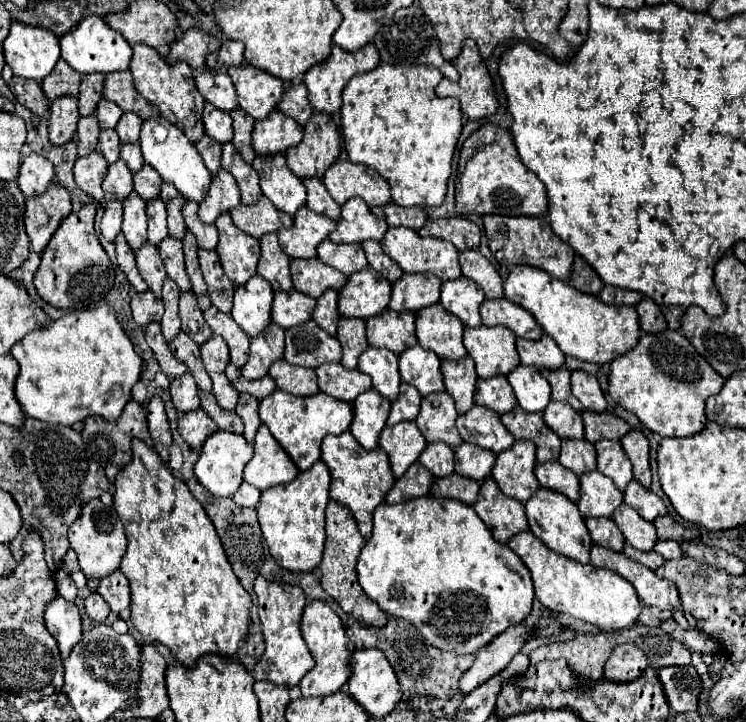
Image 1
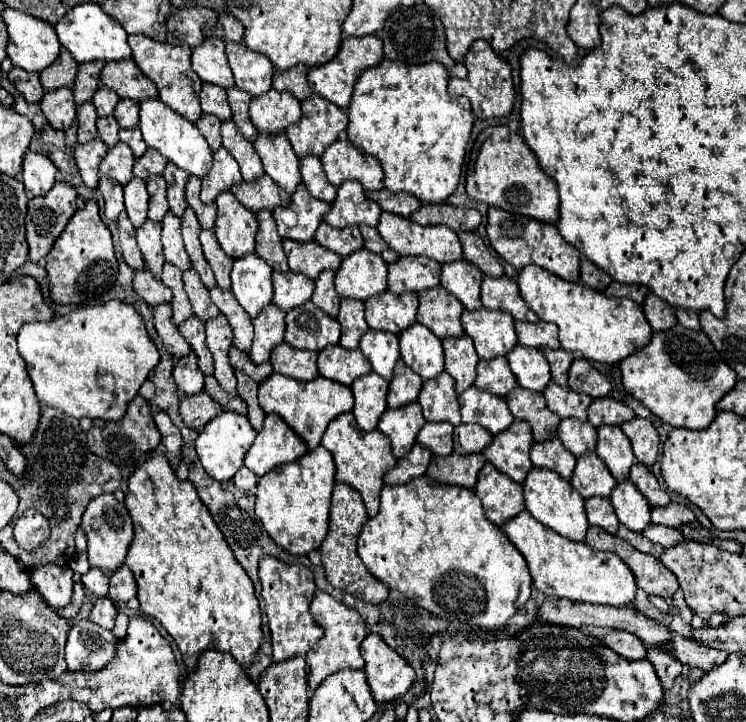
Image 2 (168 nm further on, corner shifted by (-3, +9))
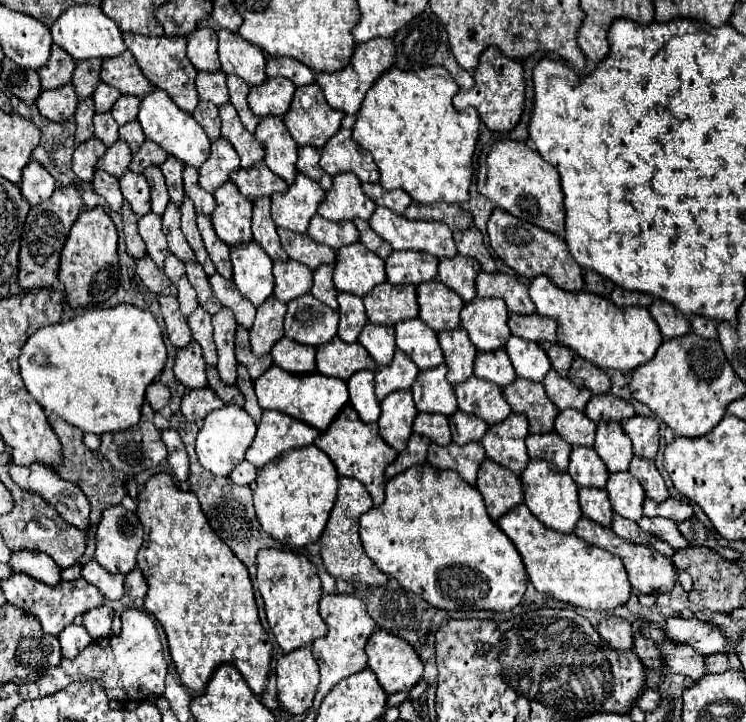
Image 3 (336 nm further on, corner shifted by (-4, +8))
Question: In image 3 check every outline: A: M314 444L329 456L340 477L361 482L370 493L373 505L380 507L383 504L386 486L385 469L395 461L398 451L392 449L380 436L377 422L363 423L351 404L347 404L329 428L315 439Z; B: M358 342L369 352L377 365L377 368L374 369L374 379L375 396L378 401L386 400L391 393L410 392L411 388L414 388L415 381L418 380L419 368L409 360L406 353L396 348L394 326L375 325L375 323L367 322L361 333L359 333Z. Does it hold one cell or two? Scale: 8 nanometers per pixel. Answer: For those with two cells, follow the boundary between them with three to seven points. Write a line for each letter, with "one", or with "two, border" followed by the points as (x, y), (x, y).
A: one
B: two, border (396, 348), (388, 364), (377, 366)

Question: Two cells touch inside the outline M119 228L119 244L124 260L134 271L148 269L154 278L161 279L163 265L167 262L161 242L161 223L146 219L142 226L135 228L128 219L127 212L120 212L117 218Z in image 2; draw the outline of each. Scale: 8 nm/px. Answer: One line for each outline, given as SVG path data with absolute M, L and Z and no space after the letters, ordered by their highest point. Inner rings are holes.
M120 212L117 218L119 244L124 260L134 271L145 269L144 259L136 241L136 228L130 223L127 212Z
M146 219L142 226L136 228L136 241L144 259L145 269L148 269L154 278L161 279L163 265L167 262L161 242L161 223Z

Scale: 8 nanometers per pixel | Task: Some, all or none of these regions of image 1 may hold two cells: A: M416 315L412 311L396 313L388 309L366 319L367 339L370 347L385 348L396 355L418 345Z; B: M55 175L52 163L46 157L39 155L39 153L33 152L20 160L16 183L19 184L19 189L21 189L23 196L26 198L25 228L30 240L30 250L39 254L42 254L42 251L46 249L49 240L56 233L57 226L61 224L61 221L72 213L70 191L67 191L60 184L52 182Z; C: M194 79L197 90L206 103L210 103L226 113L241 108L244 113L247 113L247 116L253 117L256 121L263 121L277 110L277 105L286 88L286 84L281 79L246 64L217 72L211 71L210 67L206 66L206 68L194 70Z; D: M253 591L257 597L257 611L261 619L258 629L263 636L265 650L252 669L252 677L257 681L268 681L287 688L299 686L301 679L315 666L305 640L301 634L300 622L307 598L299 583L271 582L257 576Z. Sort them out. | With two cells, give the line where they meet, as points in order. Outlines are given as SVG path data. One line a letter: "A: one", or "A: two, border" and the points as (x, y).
A: one
B: two, border (51, 181), (38, 195), (26, 198)
C: two, border (228, 70), (227, 73), (234, 86), (236, 99), (240, 107)
D: one

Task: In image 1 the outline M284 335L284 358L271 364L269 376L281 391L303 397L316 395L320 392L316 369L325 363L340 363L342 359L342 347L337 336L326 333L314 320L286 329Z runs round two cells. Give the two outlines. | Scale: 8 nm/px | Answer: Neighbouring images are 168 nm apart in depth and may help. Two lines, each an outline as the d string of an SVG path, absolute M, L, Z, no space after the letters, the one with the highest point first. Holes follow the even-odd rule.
M314 320L284 330L284 359L291 365L318 369L325 363L340 363L342 347L337 336L326 333Z
M284 358L272 363L268 374L278 389L291 395L307 397L320 392L316 370L291 365Z

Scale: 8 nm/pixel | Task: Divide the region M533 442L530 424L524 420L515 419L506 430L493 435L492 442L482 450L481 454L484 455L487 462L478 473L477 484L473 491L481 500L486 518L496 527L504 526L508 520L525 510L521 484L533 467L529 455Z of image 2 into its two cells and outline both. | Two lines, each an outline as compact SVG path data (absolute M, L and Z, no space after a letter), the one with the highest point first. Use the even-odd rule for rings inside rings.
M515 419L506 430L493 435L492 442L481 454L487 462L521 485L533 467L529 455L533 442L530 424Z
M490 462L478 473L477 484L473 488L481 500L486 518L501 527L525 510L523 486L500 472Z

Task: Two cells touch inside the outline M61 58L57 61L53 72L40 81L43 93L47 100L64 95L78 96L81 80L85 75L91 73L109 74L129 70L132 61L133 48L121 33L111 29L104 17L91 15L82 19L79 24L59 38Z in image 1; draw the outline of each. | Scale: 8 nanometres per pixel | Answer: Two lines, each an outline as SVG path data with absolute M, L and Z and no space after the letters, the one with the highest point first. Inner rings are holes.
M91 15L82 19L79 24L59 38L61 58L79 73L109 74L129 70L132 61L133 48L121 33L111 29L104 17Z
M59 58L53 72L40 81L40 85L47 100L53 102L64 95L78 96L83 77L84 75L75 71L67 61Z

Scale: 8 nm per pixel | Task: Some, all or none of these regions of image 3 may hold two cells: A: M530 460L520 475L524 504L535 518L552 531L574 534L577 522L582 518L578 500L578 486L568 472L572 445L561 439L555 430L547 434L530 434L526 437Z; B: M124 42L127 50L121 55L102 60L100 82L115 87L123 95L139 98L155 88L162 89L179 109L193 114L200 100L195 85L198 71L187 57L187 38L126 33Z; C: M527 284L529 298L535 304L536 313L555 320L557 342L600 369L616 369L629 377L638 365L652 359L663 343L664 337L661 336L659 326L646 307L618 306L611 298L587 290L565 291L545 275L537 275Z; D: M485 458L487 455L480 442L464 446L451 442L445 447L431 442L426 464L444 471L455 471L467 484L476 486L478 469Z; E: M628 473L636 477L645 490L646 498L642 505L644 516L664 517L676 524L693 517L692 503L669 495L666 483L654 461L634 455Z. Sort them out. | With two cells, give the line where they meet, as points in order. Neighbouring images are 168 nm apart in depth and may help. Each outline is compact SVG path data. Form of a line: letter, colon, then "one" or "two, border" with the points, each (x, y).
A: two, border (530, 459), (543, 459), (555, 467), (567, 471)
B: two, border (127, 50), (135, 59), (140, 70), (156, 87)
C: one
D: one
E: two, border (669, 495), (660, 502), (652, 498), (646, 498)

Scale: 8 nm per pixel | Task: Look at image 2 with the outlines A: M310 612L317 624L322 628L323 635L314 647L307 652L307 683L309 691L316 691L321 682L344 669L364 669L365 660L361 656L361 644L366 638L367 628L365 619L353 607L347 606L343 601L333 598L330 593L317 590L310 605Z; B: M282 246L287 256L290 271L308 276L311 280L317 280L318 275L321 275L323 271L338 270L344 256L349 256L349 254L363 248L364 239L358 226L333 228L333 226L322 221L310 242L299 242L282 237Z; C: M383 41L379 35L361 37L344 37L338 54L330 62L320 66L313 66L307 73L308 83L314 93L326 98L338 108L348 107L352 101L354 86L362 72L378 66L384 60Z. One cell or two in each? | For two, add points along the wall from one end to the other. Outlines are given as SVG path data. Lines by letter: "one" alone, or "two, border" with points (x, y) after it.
A: one
B: two, border (313, 238), (317, 243), (335, 251), (342, 257)
C: one

